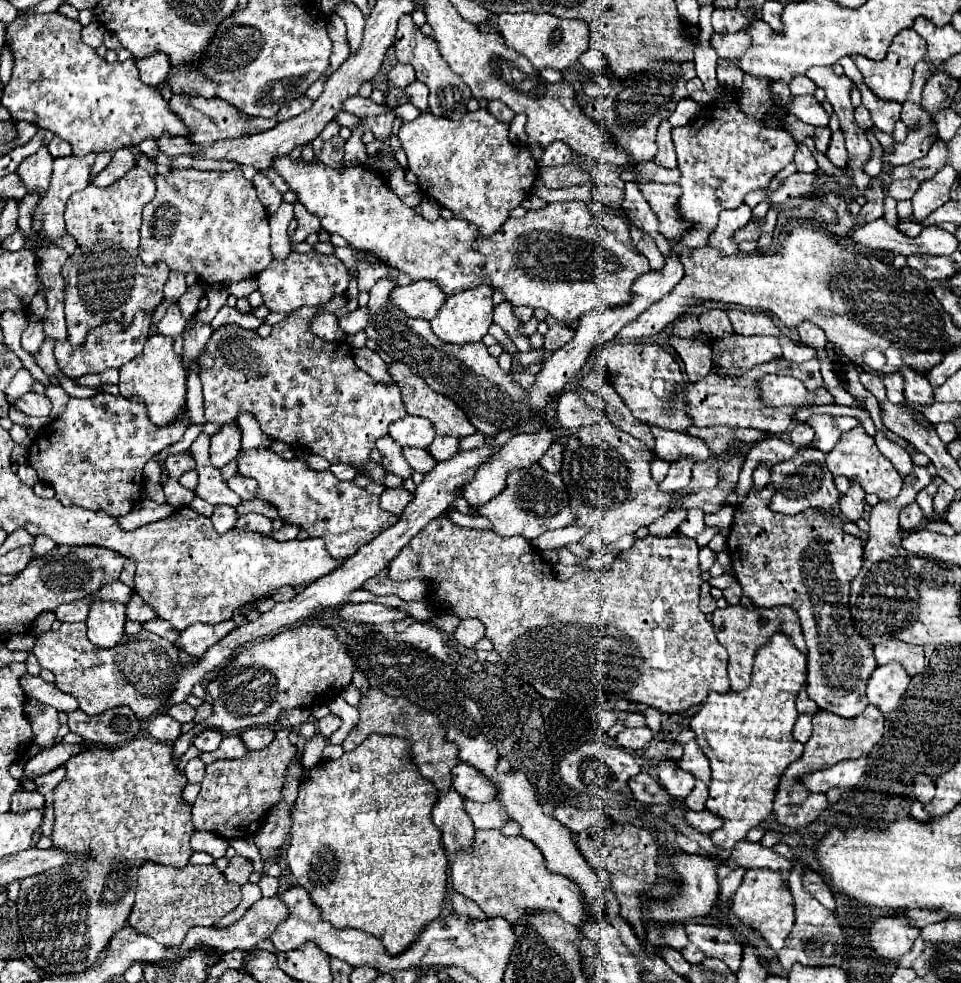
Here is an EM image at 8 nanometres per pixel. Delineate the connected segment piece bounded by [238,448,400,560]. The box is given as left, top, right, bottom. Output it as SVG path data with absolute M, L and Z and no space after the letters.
M264 448L240 450L238 472L258 482L256 498L276 506L280 520L300 526L310 538L324 538L328 554L336 560L346 560L356 554L358 548L370 544L382 530L400 520L400 514L384 514L380 498L368 494L366 488L354 482L342 482L332 472L316 472L300 458L284 460L276 452Z

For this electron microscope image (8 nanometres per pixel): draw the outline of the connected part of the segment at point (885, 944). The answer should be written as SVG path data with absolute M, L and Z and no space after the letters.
M880 916L872 926L872 948L884 958L898 958L912 950L918 928L910 926L906 916Z

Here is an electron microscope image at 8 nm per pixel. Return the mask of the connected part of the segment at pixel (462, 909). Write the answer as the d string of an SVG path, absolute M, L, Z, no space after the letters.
M456 890L452 892L450 900L452 900L452 906L454 906L454 912L456 912L456 914L472 916L472 918L476 918L476 920L486 920L486 916L484 916L484 912L480 910L480 906L476 906L472 900L464 898L464 896L458 894Z

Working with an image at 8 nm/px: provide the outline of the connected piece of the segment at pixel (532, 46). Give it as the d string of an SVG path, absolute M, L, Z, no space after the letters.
M534 12L500 14L498 30L504 36L506 44L516 52L524 54L536 70L572 68L580 58L580 54L588 50L588 24L584 20L566 20L566 18L556 18L552 14L534 14Z

